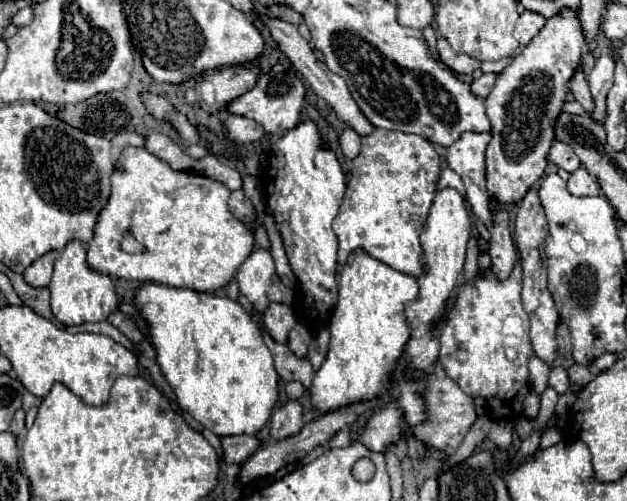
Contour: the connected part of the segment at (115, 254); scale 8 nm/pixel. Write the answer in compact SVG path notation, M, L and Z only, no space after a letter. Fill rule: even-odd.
M127 146L121 154L121 168L113 172L111 176L111 196L109 196L109 202L107 206L103 208L103 212L99 214L99 222L95 226L95 238L87 244L87 262L91 264L91 268L95 268L97 272L101 274L107 274L111 278L129 278L129 280L139 280L139 282L157 282L157 284L165 284L165 286L179 286L179 288L193 288L193 290L199 290L199 292L217 292L221 288L225 288L233 276L237 274L239 266L245 262L245 258L257 248L255 244L255 230L257 230L257 220L251 222L249 226L241 220L237 220L231 212L229 212L229 206L227 206L227 200L229 200L229 190L213 180L213 178L207 178L207 176L201 176L201 174L193 174L193 172L175 172L171 170L165 162L161 162L159 158L155 158L151 152L147 152L145 148L131 148ZM125 232L131 232L143 246L145 246L145 252L141 254L127 254L119 248L121 244L121 238Z

